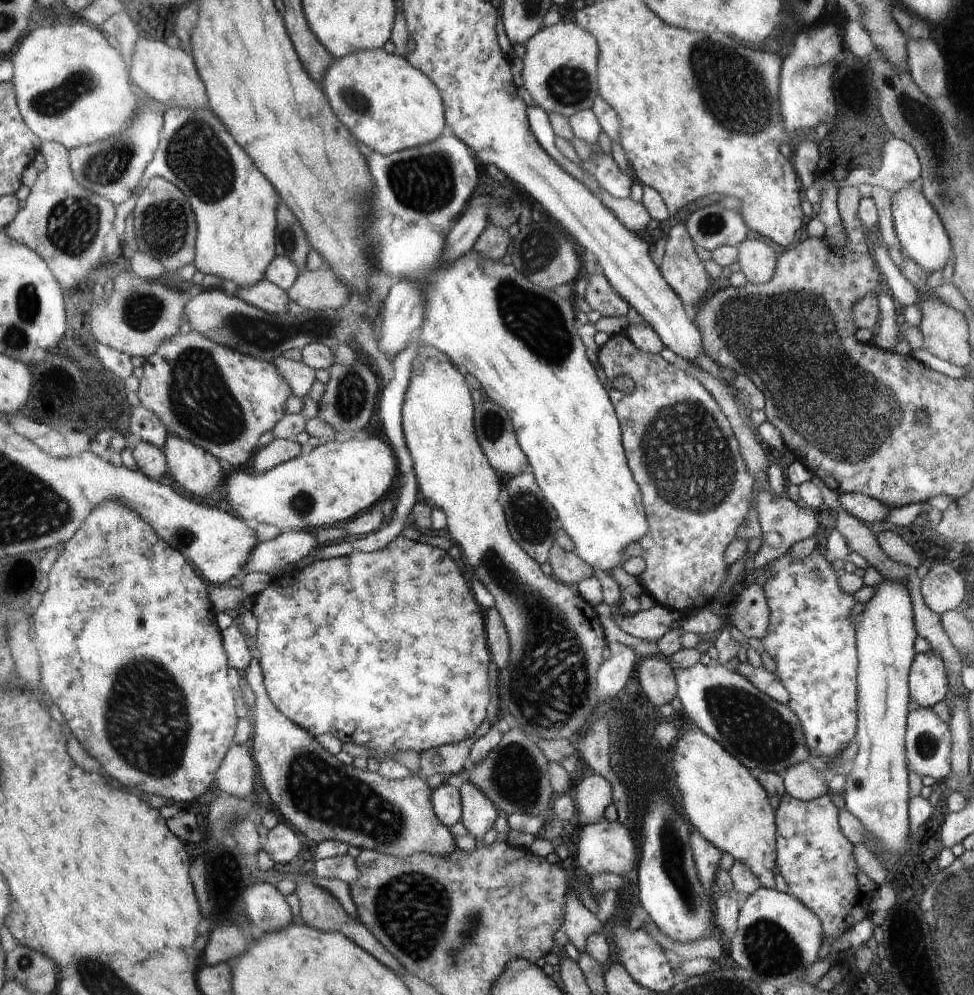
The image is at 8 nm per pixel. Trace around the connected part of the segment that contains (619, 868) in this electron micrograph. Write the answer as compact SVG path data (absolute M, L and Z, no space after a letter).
M603 816L599 821L584 825L578 832L578 862L580 872L588 875L614 873L626 874L631 870L637 869L634 866L639 861L636 854L636 846L628 829L622 824L622 820L611 822Z

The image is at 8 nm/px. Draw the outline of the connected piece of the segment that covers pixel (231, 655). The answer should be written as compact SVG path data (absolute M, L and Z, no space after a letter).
M236 625L221 630L224 650L228 654L228 666L236 668L242 676L250 664L252 651L252 647L245 639L245 634L242 628Z

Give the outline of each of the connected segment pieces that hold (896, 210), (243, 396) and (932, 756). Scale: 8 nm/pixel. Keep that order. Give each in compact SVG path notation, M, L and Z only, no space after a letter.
M918 183L908 185L891 196L894 230L904 254L927 273L942 270L952 258L951 242L938 213L924 196L921 186Z
M191 330L188 334L179 332L165 340L146 359L142 367L143 374L137 390L142 406L158 416L168 433L203 448L236 469L244 466L254 455L258 438L264 432L272 430L284 417L284 403L293 394L291 386L270 361L257 359L215 343L198 331Z
M920 707L910 711L907 716L905 757L907 768L918 776L932 776L937 782L946 780L951 772L952 735L946 724L932 708Z

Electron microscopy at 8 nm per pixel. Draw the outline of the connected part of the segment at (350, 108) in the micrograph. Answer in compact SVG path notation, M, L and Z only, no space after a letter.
M384 48L355 50L335 58L318 83L353 138L385 157L435 141L446 128L437 86L404 56L389 54Z

